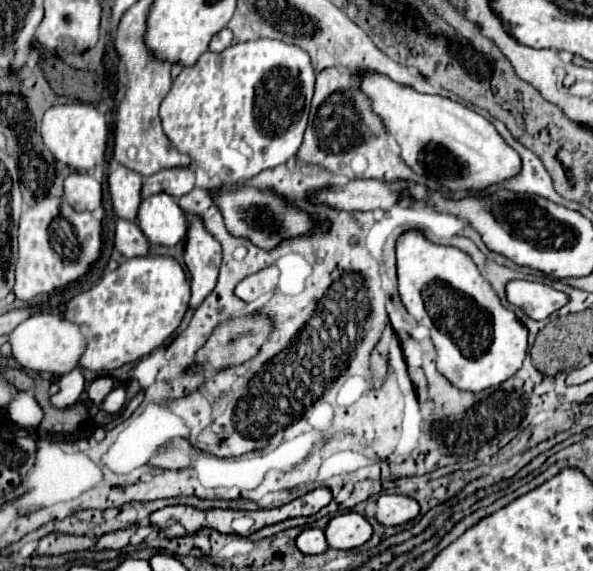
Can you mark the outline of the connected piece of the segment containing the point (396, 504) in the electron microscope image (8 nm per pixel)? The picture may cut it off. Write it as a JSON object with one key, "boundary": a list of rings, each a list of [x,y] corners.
{"boundary":[[[380,495],[376,507],[376,521],[382,525],[400,525],[420,513],[418,503],[406,495]]]}

